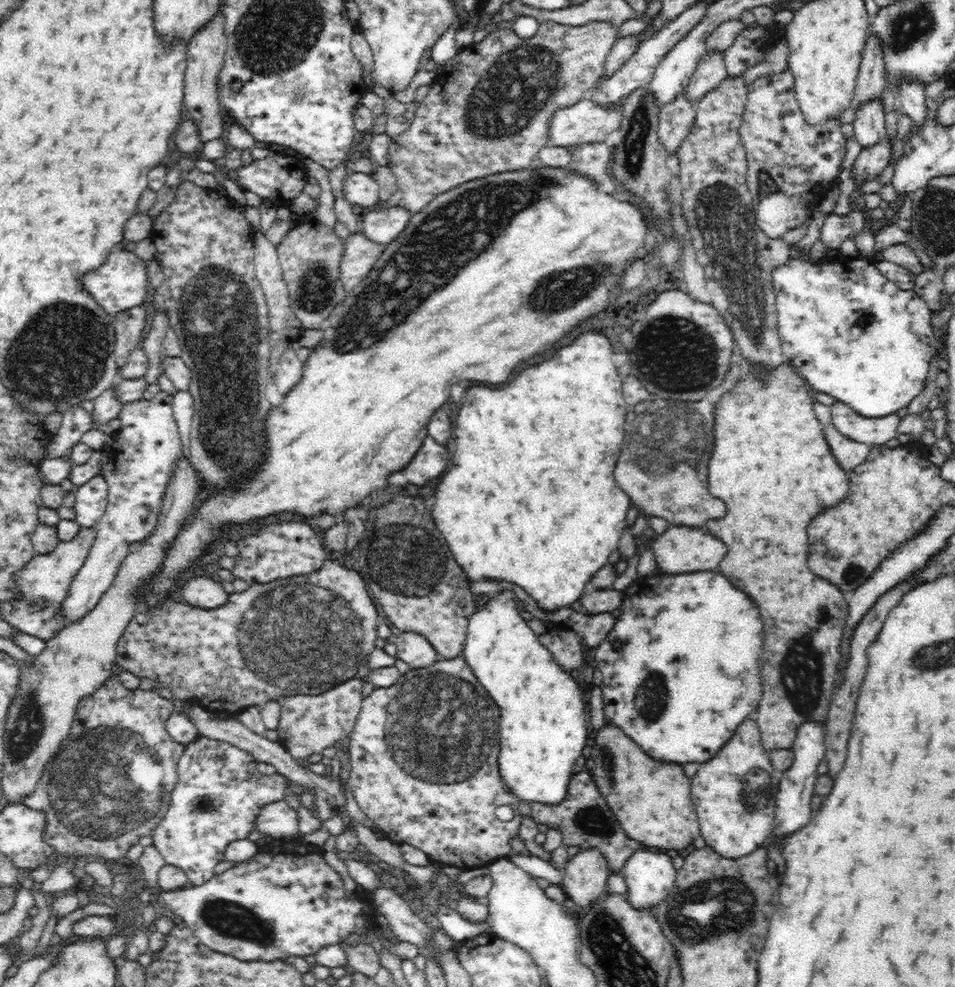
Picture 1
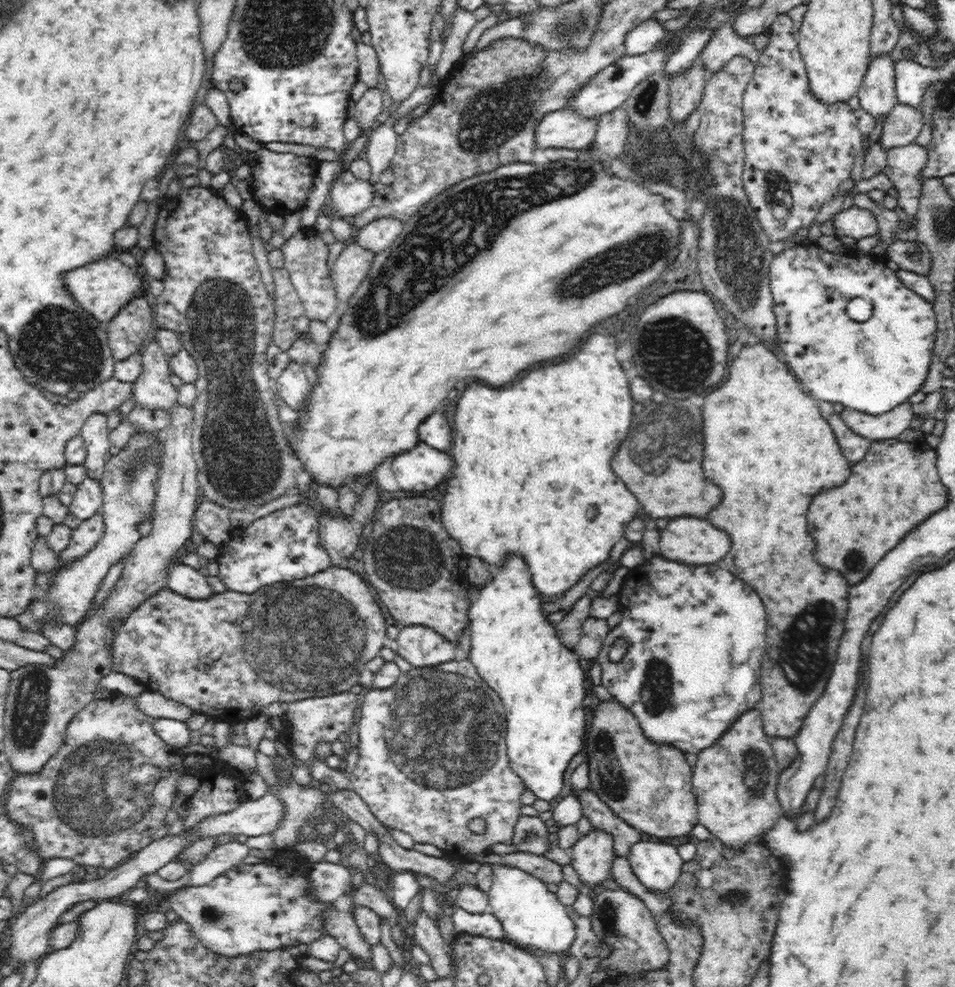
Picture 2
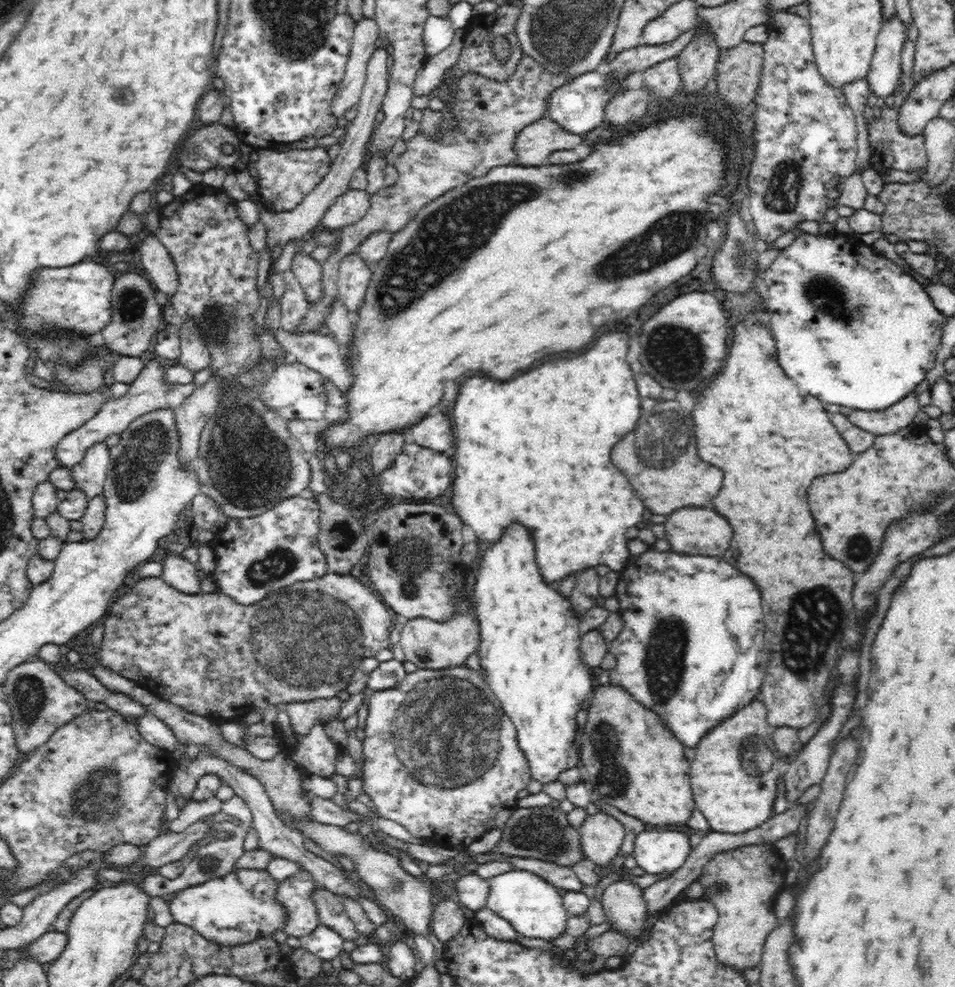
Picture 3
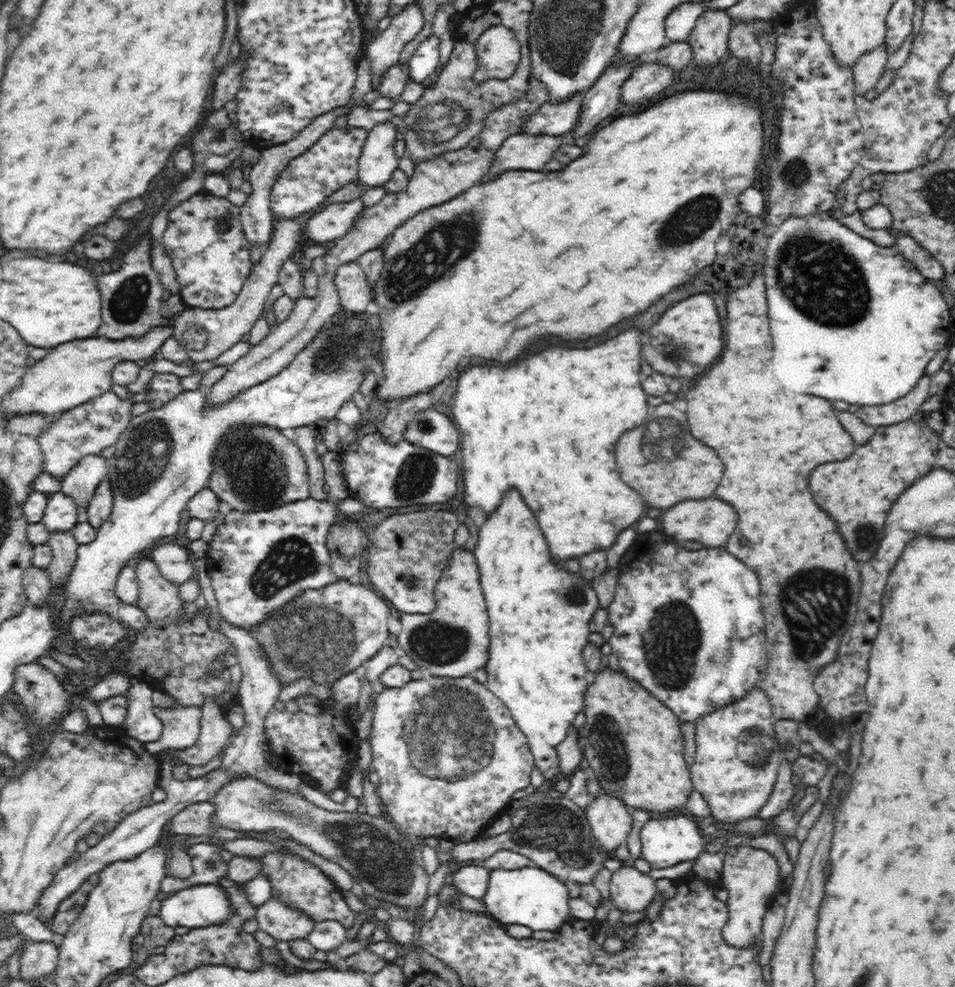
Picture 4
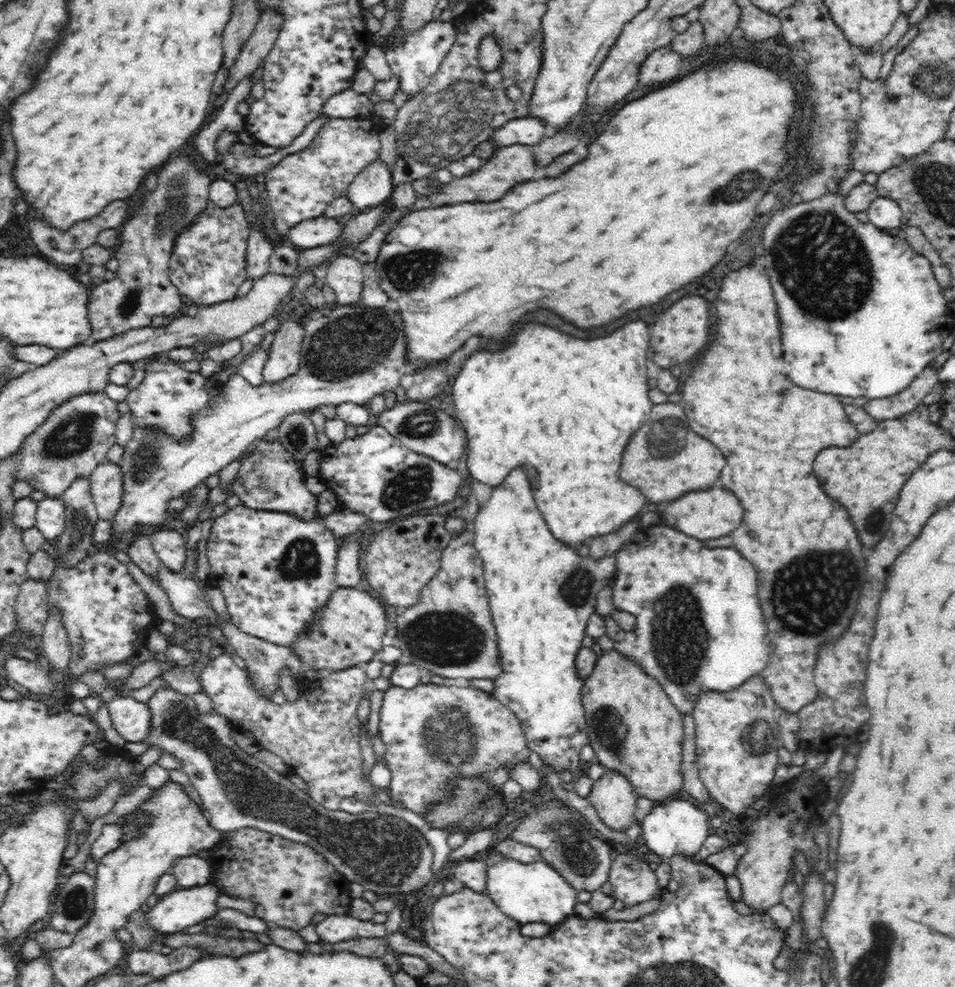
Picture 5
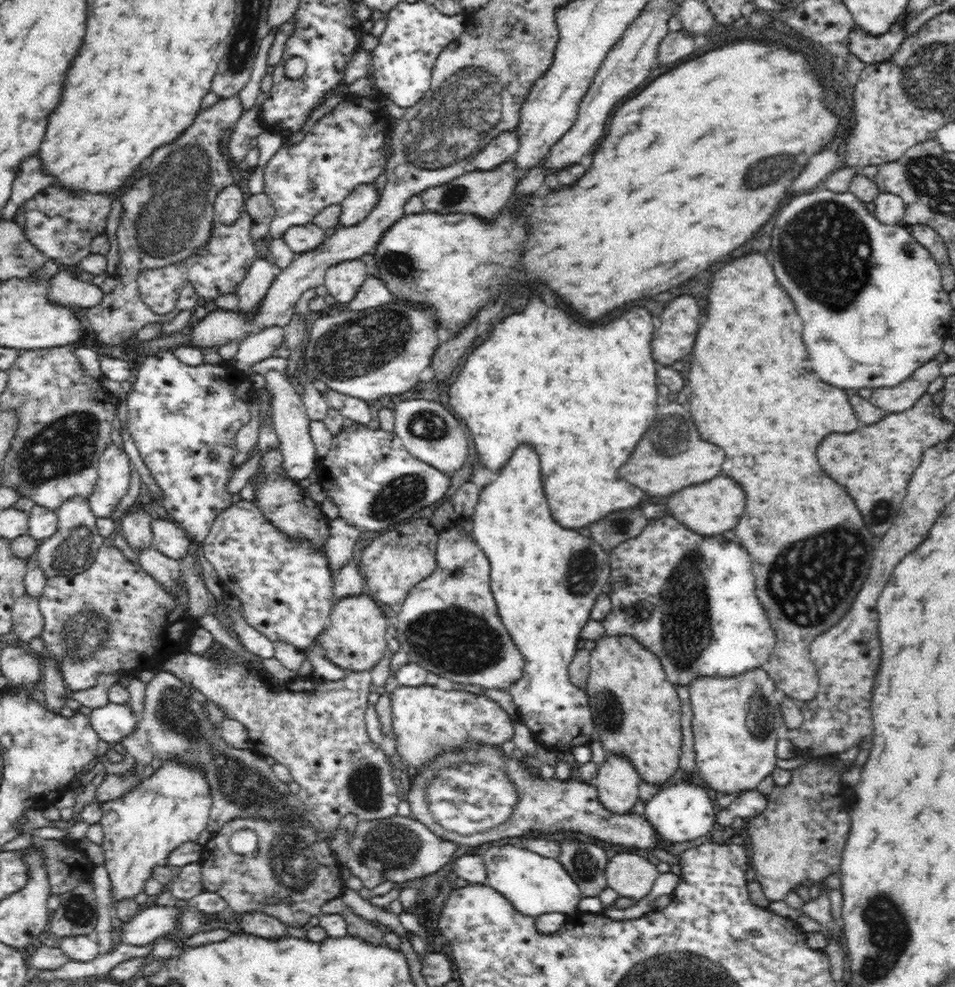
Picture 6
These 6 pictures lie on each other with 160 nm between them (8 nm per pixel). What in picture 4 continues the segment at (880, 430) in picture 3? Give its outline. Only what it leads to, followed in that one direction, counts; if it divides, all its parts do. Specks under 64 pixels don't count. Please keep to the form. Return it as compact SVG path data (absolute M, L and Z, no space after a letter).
M924 375L915 384L914 388L906 396L880 406L860 406L856 410L856 416L866 424L874 427L890 426L912 418L920 406L928 398L930 376Z

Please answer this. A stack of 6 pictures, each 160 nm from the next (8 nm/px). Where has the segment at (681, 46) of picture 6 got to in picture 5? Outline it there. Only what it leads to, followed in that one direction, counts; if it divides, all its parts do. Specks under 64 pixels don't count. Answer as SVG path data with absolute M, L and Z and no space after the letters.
M670 45L651 52L640 65L640 86L660 85L672 80L678 74L683 60L686 60L686 57L674 52Z

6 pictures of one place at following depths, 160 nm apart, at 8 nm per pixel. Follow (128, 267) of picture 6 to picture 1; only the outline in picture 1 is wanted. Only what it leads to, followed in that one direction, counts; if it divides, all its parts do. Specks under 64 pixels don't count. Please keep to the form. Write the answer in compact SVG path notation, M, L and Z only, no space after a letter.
M144 306L130 308L118 312L113 316L115 329L115 347L113 352L116 365L124 367L129 360L129 354L136 348L141 347L142 331L146 324L146 310Z

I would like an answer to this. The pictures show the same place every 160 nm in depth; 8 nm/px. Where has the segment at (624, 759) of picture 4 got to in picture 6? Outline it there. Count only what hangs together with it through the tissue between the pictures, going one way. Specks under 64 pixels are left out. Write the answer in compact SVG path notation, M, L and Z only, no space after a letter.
M625 634L602 636L590 655L590 672L587 678L588 702L592 711L595 735L606 752L623 756L629 760L646 785L662 785L676 774L679 768L679 756L682 746L681 700L676 686L668 682L660 659L635 638Z

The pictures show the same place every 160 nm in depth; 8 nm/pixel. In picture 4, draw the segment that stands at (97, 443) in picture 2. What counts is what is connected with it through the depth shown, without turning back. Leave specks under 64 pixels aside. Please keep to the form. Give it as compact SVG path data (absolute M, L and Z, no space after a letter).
M101 455L84 456L61 480L62 493L72 497L78 507L78 523L87 522L87 506L98 484L106 479L108 460Z

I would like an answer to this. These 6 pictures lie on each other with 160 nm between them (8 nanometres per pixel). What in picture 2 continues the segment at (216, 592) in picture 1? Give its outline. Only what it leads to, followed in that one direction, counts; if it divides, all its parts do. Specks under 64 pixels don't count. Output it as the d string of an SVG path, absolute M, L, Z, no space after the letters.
M177 563L169 569L167 588L192 600L208 600L215 593L205 577L205 572Z

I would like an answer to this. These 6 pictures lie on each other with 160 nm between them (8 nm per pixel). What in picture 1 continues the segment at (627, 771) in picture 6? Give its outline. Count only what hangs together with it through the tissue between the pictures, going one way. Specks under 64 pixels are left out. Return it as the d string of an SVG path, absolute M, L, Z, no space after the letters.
M580 850L566 863L560 885L568 899L586 909L607 894L609 874L607 862L600 851Z

